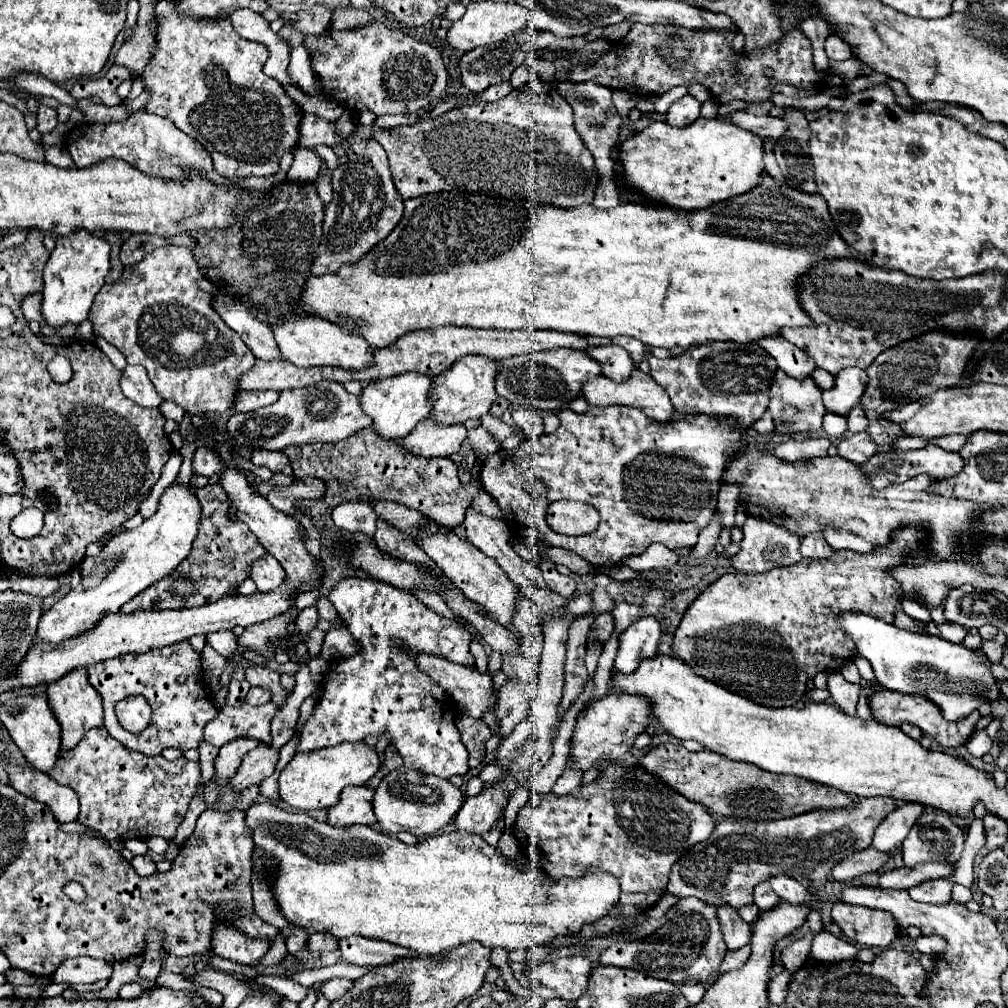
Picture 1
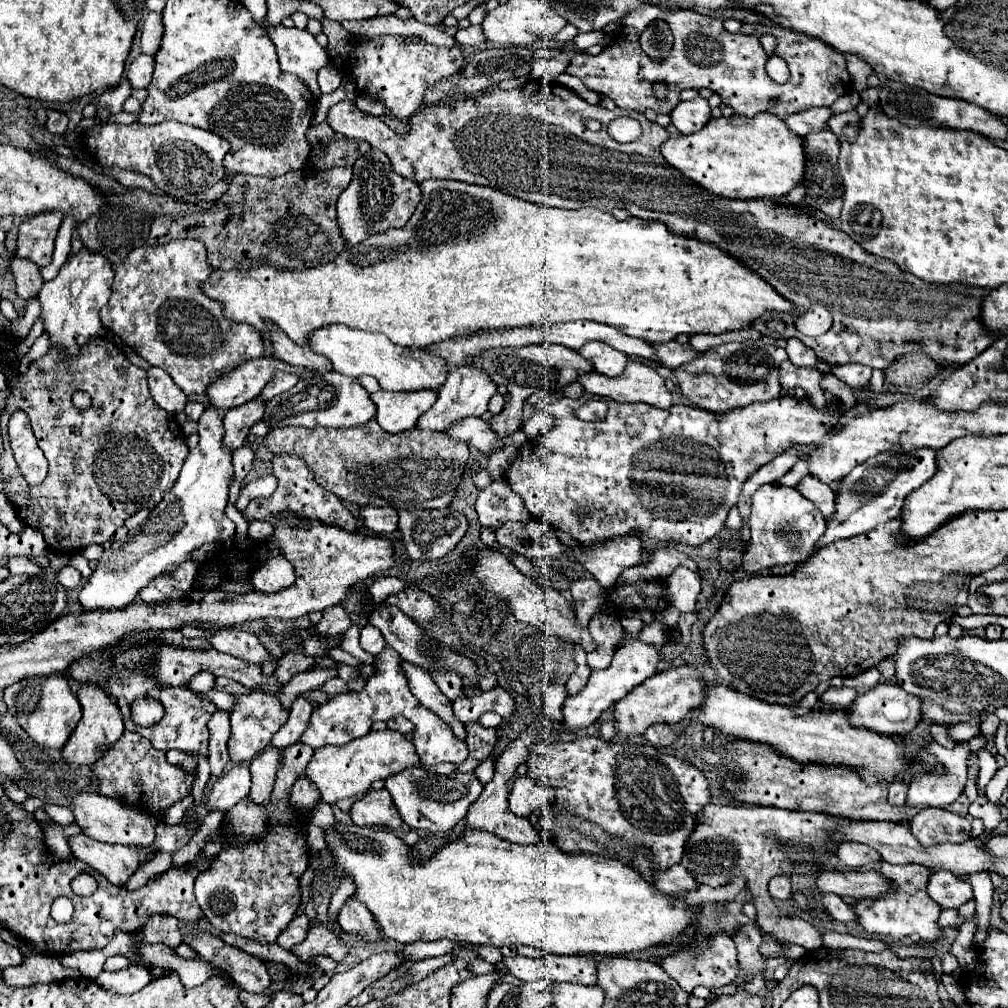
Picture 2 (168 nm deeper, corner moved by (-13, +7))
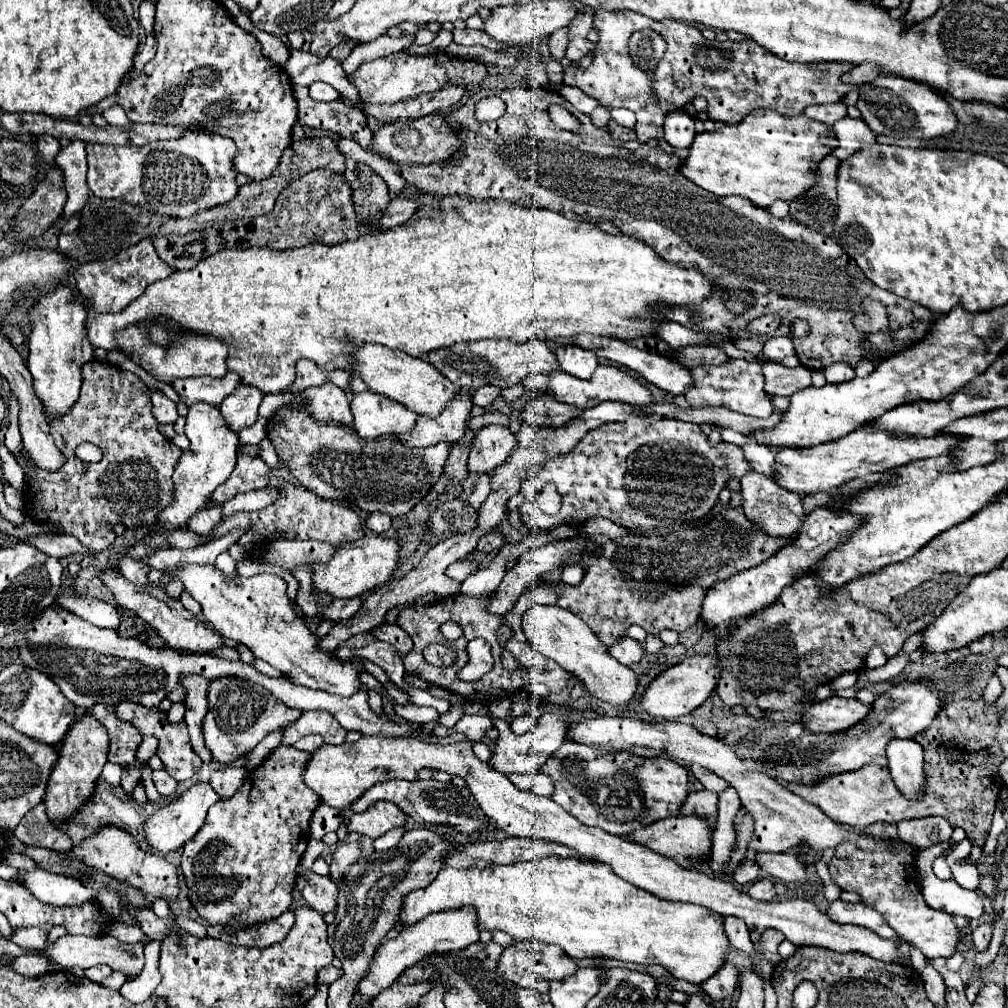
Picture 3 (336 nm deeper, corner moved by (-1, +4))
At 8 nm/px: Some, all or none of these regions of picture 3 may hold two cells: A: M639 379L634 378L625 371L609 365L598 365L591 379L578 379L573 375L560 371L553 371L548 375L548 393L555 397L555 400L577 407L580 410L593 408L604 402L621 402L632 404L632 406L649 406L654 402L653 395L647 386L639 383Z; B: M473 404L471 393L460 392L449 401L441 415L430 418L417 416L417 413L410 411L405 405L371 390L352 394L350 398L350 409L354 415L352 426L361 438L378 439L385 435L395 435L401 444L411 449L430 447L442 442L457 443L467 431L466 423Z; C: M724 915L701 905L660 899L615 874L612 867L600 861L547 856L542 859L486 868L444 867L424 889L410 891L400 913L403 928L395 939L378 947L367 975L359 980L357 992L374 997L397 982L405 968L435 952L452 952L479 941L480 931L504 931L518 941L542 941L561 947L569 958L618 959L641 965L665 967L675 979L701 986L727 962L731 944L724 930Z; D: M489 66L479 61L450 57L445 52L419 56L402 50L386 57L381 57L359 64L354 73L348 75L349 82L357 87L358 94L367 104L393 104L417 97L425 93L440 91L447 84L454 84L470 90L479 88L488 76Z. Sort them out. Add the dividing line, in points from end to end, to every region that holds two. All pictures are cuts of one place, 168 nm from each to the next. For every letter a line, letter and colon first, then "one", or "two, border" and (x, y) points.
A: one
B: two, border (418, 416), (410, 430), (395, 435)
C: two, border (402, 924), (414, 922), (432, 912), (471, 905), (476, 911), (477, 926), (480, 930)
D: one

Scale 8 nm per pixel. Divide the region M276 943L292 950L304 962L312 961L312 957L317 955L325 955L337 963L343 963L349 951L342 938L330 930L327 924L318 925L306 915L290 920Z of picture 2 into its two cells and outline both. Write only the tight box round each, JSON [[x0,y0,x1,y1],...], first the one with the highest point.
[[276,915,310,950],[292,920,348,963]]

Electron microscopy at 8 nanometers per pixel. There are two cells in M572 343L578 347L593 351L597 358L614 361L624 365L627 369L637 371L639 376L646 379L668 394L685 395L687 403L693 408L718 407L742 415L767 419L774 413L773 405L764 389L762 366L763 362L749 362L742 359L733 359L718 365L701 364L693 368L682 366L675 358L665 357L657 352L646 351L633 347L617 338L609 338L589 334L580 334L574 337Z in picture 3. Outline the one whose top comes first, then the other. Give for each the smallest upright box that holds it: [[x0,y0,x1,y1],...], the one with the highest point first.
[[572,334,693,395],[684,359,774,419]]

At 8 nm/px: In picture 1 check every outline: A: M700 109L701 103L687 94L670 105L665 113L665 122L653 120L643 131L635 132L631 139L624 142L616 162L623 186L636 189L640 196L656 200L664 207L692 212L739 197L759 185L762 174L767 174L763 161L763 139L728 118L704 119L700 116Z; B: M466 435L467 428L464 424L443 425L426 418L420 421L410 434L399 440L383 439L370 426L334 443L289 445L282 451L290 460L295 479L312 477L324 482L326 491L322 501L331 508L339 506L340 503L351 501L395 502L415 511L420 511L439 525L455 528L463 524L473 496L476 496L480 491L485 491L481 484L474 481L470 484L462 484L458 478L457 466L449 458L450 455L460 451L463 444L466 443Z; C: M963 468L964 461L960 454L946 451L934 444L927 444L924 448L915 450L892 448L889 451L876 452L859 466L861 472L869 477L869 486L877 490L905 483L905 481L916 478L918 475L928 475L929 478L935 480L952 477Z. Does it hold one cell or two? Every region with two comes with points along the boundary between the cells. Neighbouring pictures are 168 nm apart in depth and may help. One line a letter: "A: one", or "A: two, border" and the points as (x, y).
A: two, border (700, 117), (697, 117), (690, 124), (680, 127), (665, 122)
B: two, border (399, 440), (400, 443), (414, 454), (425, 457), (448, 457)
C: one

